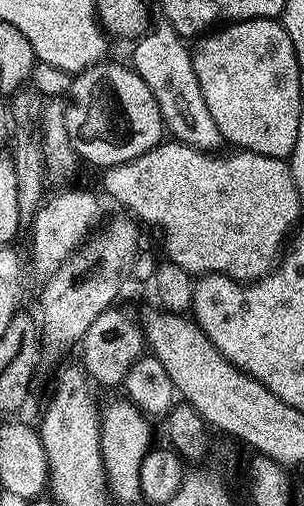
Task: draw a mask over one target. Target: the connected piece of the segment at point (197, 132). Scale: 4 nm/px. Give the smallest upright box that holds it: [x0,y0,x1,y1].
[130,24,224,151]

